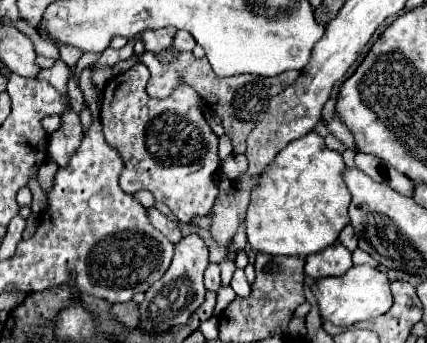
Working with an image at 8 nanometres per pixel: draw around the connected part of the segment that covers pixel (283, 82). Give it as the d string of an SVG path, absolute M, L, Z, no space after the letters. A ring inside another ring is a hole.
M174 47L170 49L172 53L176 53L176 57L170 63L162 63L156 59L154 53L146 51L142 55L132 55L126 61L120 61L118 65L112 67L114 75L130 69L136 63L144 63L150 69L150 81L148 81L148 95L162 99L168 97L178 85L190 85L192 89L196 89L196 93L208 103L208 107L220 117L224 133L230 137L234 153L244 153L246 151L246 137L250 135L250 131L260 123L260 119L266 115L268 103L272 97L276 97L276 93L282 93L288 85L292 85L298 77L298 71L284 71L282 75L276 77L258 77L258 75L234 75L234 77L226 77L220 79L214 75L210 63L206 59L196 59L192 53L182 53L176 51Z

